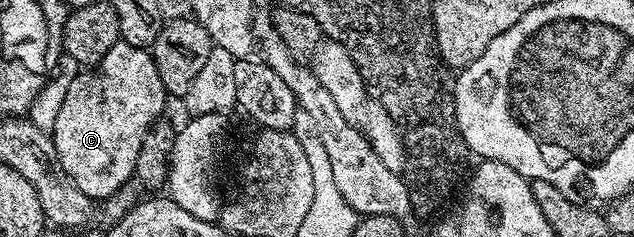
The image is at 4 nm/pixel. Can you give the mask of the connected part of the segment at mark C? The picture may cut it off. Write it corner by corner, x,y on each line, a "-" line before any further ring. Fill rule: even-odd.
117,40
115,46
111,46
111,50
107,50
107,54
92,70
81,70
71,86
68,87
67,94
64,95
63,106
60,107
59,114
56,115
54,128
51,133
57,161
61,163
61,168
69,175
71,182
76,188
83,190
83,194
87,194
90,200
104,202
110,196
115,195
119,189
126,187
134,179
133,171
135,170
135,162
139,158
139,146
143,146
143,138
147,134
147,130
157,120
162,119
164,112
161,111
165,108
165,100
167,101
167,93
163,86
163,78
159,78
159,70
153,61
152,51
139,46
131,46
126,40

